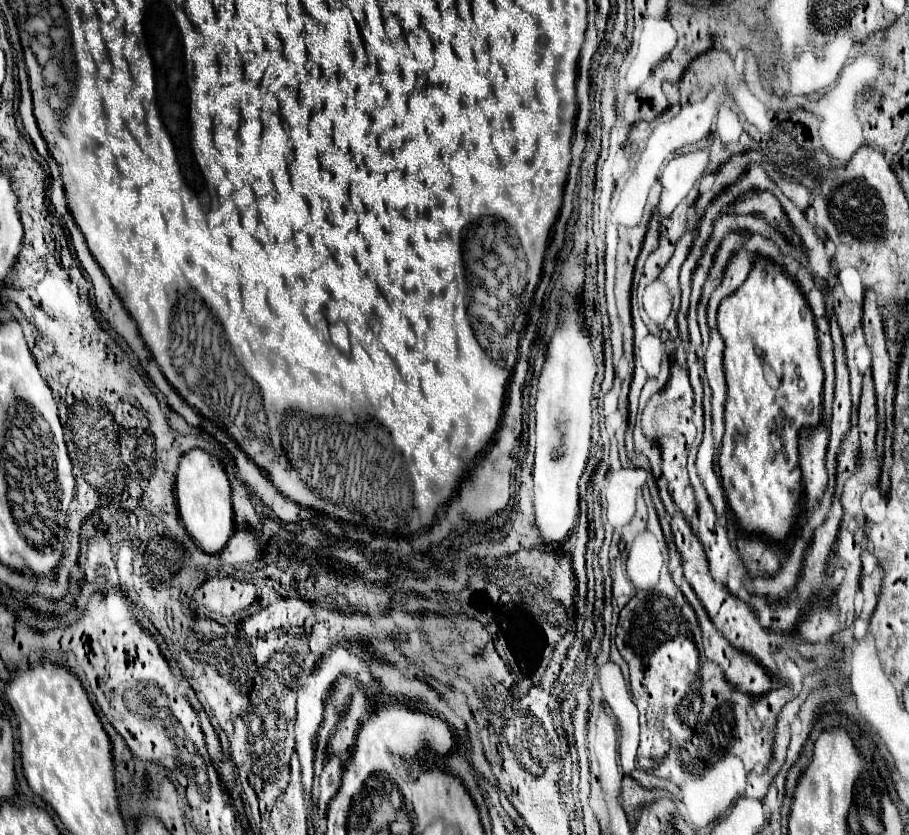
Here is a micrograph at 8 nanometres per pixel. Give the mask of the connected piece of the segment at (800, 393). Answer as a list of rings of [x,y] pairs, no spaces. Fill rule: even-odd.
[[[757,259],[753,263],[753,269],[749,273],[749,277],[745,279],[745,283],[741,285],[741,289],[737,289],[737,293],[733,293],[733,297],[727,297],[721,303],[719,309],[719,329],[721,335],[725,337],[725,375],[727,375],[727,401],[725,401],[725,435],[723,435],[723,443],[721,443],[721,451],[719,451],[719,475],[723,481],[723,489],[725,489],[725,497],[727,503],[731,507],[731,511],[735,513],[739,527],[749,533],[749,535],[759,535],[765,537],[769,541],[785,541],[793,529],[793,523],[799,515],[799,497],[803,493],[803,485],[801,485],[801,469],[799,469],[799,451],[797,451],[797,437],[799,433],[811,431],[813,427],[817,427],[821,423],[821,391],[823,391],[823,369],[819,363],[819,345],[817,345],[817,337],[815,337],[815,321],[813,321],[813,313],[805,301],[805,297],[801,297],[801,291],[797,289],[795,281],[785,277],[785,273],[781,273],[781,269],[777,269],[777,265],[771,265],[771,261],[765,259]],[[767,359],[771,359],[771,367],[779,379],[777,387],[771,387],[765,379],[765,363]]]

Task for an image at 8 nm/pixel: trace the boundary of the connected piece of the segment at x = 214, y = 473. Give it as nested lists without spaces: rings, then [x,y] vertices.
[[[193,449],[185,453],[179,461],[179,471],[175,477],[175,497],[177,497],[179,517],[189,537],[193,539],[193,543],[205,553],[211,553],[211,555],[219,553],[235,531],[231,487],[219,459],[209,455],[203,449]]]

